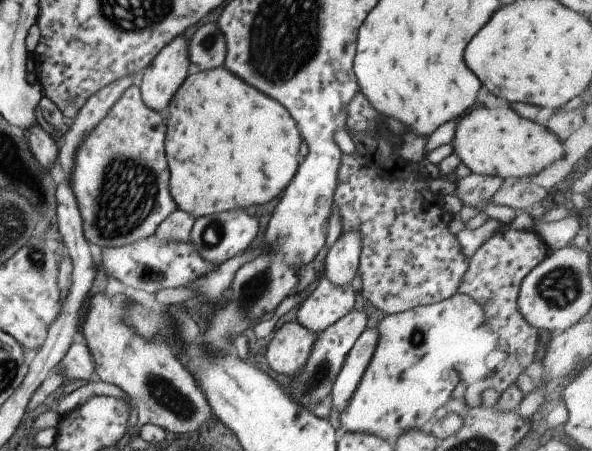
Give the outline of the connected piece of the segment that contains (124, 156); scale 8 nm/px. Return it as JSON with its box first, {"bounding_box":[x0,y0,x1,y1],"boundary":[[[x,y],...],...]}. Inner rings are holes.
{"bounding_box":[70,82,178,248],"boundary":[[[137,82],[119,97],[76,149],[70,179],[89,243],[110,248],[149,238],[178,209],[168,189],[164,121],[160,111],[144,105]]]}

